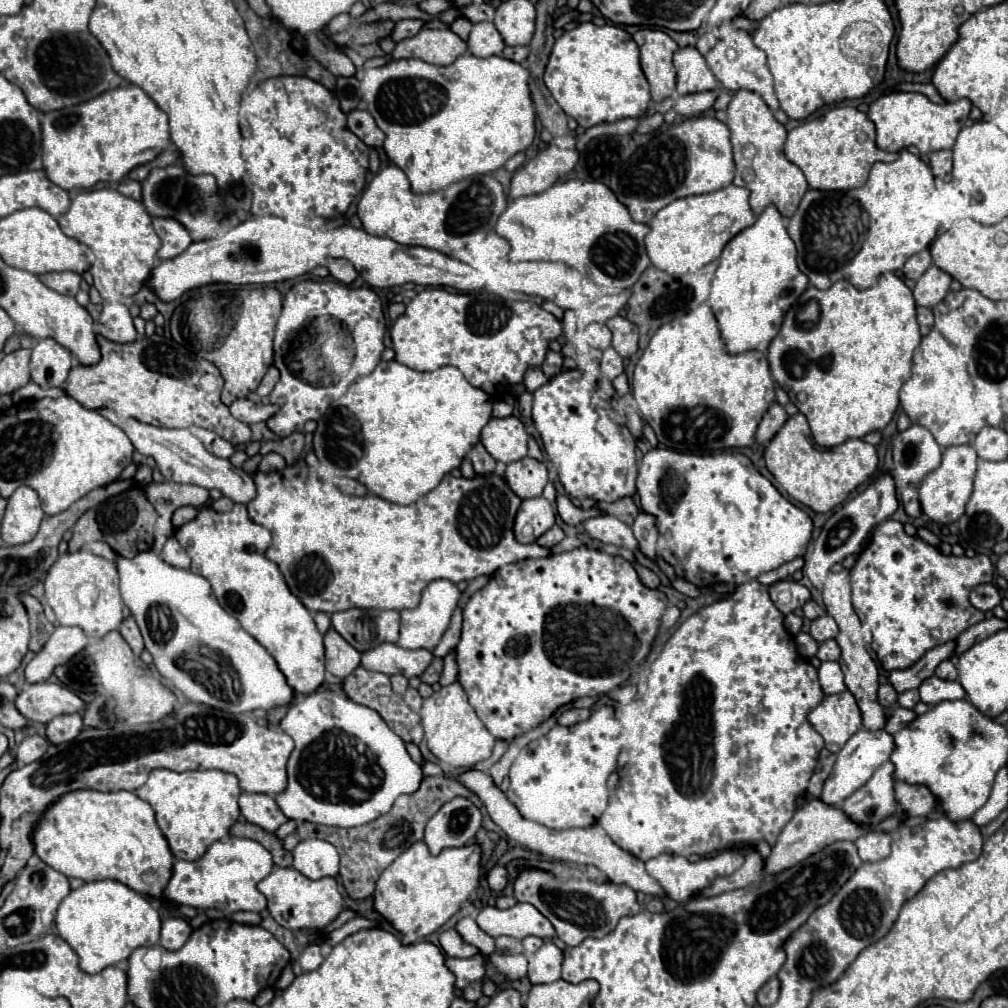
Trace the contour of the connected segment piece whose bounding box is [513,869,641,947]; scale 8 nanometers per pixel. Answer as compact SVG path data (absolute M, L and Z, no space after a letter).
M523 869L515 881L515 899L521 903L531 903L539 909L555 927L557 937L569 947L579 945L587 937L605 937L617 927L617 921L625 915L635 915L641 911L637 895L627 885L617 883L593 883L587 879L559 881L555 875L539 869Z

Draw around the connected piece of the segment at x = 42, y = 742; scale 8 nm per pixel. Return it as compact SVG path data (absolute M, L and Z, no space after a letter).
M29 735L17 745L17 761L19 763L33 763L43 757L47 747L49 747L49 741L45 737Z

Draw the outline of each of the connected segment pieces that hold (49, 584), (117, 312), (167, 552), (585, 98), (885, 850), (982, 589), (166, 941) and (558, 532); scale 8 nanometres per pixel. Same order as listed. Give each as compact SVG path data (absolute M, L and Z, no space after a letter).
M75 551L75 553L61 555L45 577L45 595L47 595L47 603L53 609L59 625L81 627L89 639L101 639L109 631L119 629L119 625L123 621L123 601L119 595L117 567L113 561L107 561L107 559L93 555L89 551Z
M107 303L97 321L97 331L115 343L133 343L137 339L137 331L133 327L133 317L129 315L127 305L123 303Z
M169 537L163 551L161 551L161 557L165 563L173 565L173 567L181 567L181 569L189 569L189 557L185 553L185 549L177 543L175 537Z
M581 23L565 31L553 45L543 81L561 109L585 129L627 117L641 117L651 101L649 83L639 65L637 43L623 27L611 23L603 27Z
M871 831L863 837L859 837L855 841L857 849L859 849L859 857L863 861L879 861L885 859L889 855L889 847L891 847L891 835L889 833L881 833L881 831Z
M993 583L977 585L971 591L971 605L981 609L981 611L991 611L999 603L1001 603L1001 597L999 597L999 591L997 591L997 587Z
M169 917L161 927L159 945L169 951L177 951L185 945L189 935L191 935L191 925L187 921L183 921L179 917Z
M555 525L555 527L551 527L549 531L545 531L545 535L541 535L541 539L537 539L537 545L551 549L551 547L553 547L553 545L557 545L563 537L565 537L563 529L561 529L559 525Z

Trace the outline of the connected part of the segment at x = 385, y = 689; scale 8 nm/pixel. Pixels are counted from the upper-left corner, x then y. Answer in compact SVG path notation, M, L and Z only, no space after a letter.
M357 667L357 669L343 681L343 689L345 689L347 697L353 699L355 703L365 705L365 707L377 711L377 713L383 717L383 721L389 725L389 729L391 729L393 733L397 733L405 743L419 743L419 741L423 739L421 717L419 717L415 711L411 711L411 709L403 703L403 699L401 699L399 695L393 693L389 675L385 675L385 673L375 673L375 671L367 671L367 669L363 669L363 667Z

